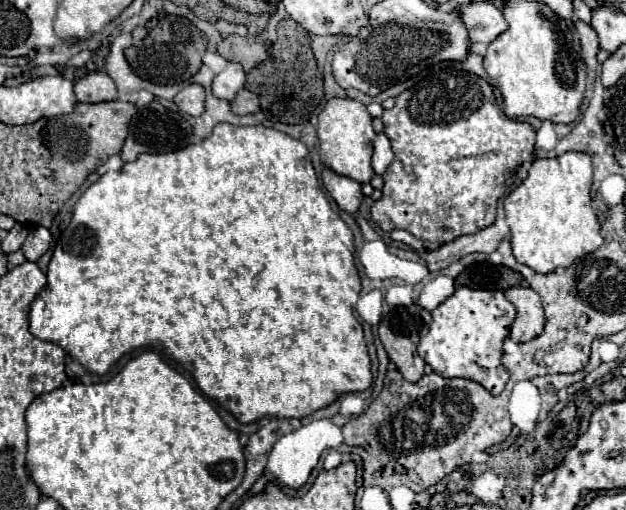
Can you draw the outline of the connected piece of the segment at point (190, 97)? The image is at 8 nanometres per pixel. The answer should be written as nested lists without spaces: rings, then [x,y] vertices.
[[[189,83],[187,87],[183,87],[177,95],[175,95],[175,105],[179,107],[181,113],[187,115],[201,115],[203,113],[203,103],[205,103],[205,89],[197,83]]]

